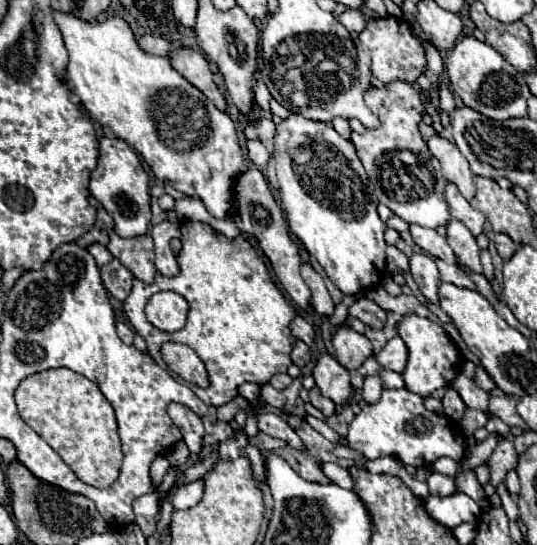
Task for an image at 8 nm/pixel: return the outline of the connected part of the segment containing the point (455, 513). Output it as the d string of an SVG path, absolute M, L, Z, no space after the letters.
M453 493L449 497L429 495L429 499L425 501L425 507L435 521L439 521L449 529L465 521L475 521L481 513L479 505L465 493Z

